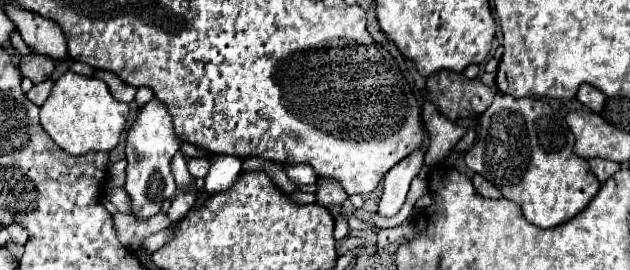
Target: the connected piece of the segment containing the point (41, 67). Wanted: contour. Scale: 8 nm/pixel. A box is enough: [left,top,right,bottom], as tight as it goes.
[19,54,55,84]

